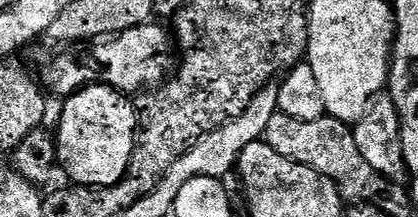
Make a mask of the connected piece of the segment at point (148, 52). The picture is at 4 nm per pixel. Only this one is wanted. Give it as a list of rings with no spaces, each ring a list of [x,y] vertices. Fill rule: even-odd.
[[[149,21],[131,27],[125,31],[119,31],[116,35],[103,35],[97,39],[89,39],[83,43],[73,43],[65,46],[61,55],[56,55],[44,67],[44,79],[42,83],[49,92],[52,91],[59,97],[67,97],[75,91],[81,91],[84,87],[113,87],[115,91],[125,93],[143,92],[145,89],[155,88],[157,85],[165,82],[173,74],[174,68],[177,66],[177,56],[172,56],[174,52],[174,39],[171,34],[168,35],[159,27],[159,22]]]

